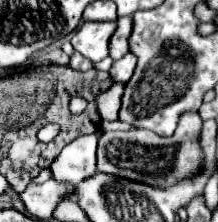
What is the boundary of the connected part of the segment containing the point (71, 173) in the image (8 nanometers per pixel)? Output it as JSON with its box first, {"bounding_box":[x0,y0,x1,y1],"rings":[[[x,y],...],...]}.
{"bounding_box":[51,132,99,186],"rings":[[[99,132],[83,134],[69,142],[61,154],[51,162],[51,178],[65,186],[75,186],[85,176],[91,176],[95,168],[95,150],[97,150]]]}

